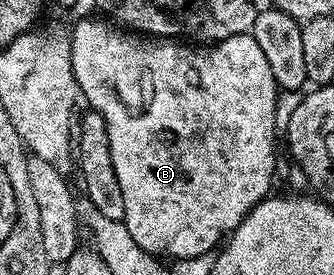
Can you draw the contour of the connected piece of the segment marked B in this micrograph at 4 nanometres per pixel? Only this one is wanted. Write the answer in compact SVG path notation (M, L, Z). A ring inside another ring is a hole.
M95 16L86 17L71 26L73 69L83 100L88 100L92 104L89 106L100 113L102 119L106 119L110 139L110 159L114 163L114 175L122 191L122 203L126 203L123 223L130 231L131 238L138 243L139 247L142 247L143 251L153 253L160 259L197 257L213 252L239 227L244 216L269 196L271 189L268 188L271 187L272 176L276 173L278 130L275 125L275 109L278 86L270 71L270 63L266 63L266 55L262 55L262 47L258 47L258 43L251 35L240 33L225 41L201 44L199 46L201 49L195 49L192 45L179 45L176 42L179 40L176 39L157 39L151 35L137 35L107 20L104 20L105 22L96 20Z

